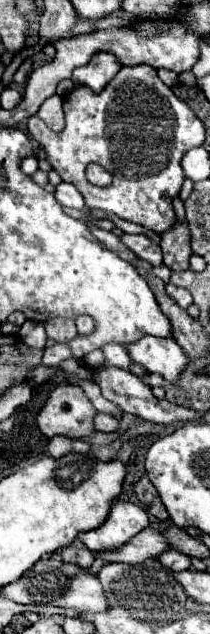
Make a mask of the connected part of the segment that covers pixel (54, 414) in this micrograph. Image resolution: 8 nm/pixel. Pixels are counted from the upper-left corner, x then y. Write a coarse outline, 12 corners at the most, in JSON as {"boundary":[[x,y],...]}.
{"boundary":[[78,384],[52,390],[44,436],[88,438],[96,408]]}

